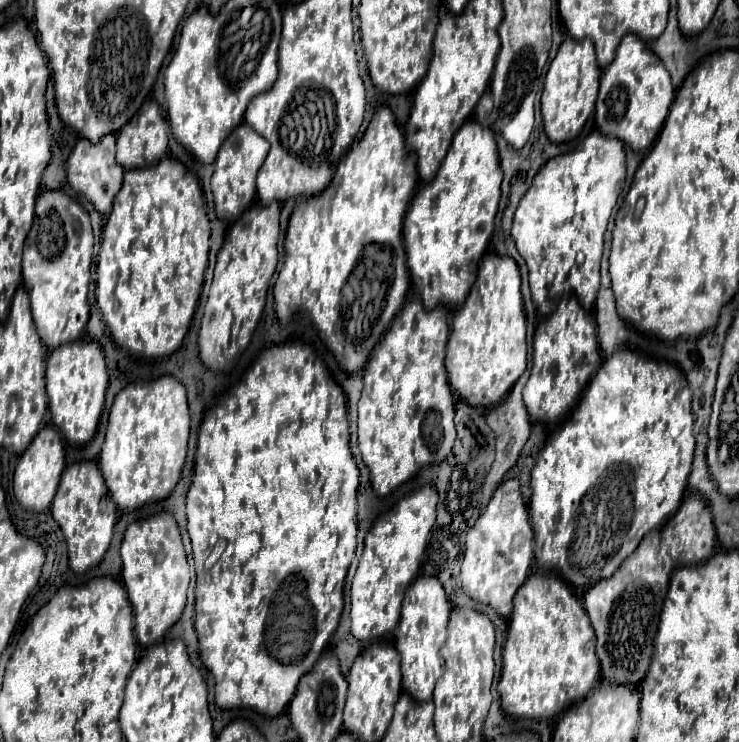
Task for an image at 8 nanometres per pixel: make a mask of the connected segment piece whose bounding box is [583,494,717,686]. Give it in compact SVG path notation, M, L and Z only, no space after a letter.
M689 494L677 514L671 516L663 528L649 532L609 580L601 580L597 586L587 590L583 602L597 636L597 656L601 660L603 680L627 686L635 686L643 680L651 662L653 638L671 572L677 566L705 562L713 554L715 542L717 534L709 504L701 494Z

